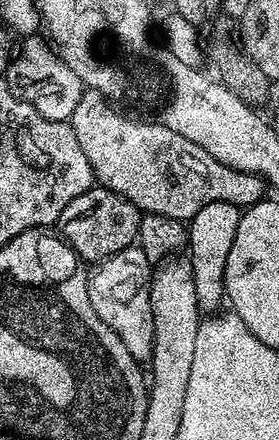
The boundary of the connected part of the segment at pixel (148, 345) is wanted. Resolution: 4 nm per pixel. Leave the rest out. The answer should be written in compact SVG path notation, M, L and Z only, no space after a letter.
M129 247L99 262L93 269L96 270L87 274L90 307L94 307L98 319L102 319L102 323L106 323L110 331L114 331L114 335L126 347L133 360L137 363L147 362L152 355L154 339L154 323L148 290L150 265L147 255L139 247Z

